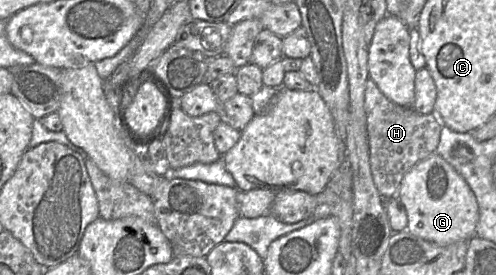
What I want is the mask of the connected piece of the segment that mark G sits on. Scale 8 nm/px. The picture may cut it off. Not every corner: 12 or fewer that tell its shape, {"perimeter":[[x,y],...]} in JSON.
{"perimeter":[[433,153],[403,177],[407,231],[438,246],[475,236],[465,180]]}

